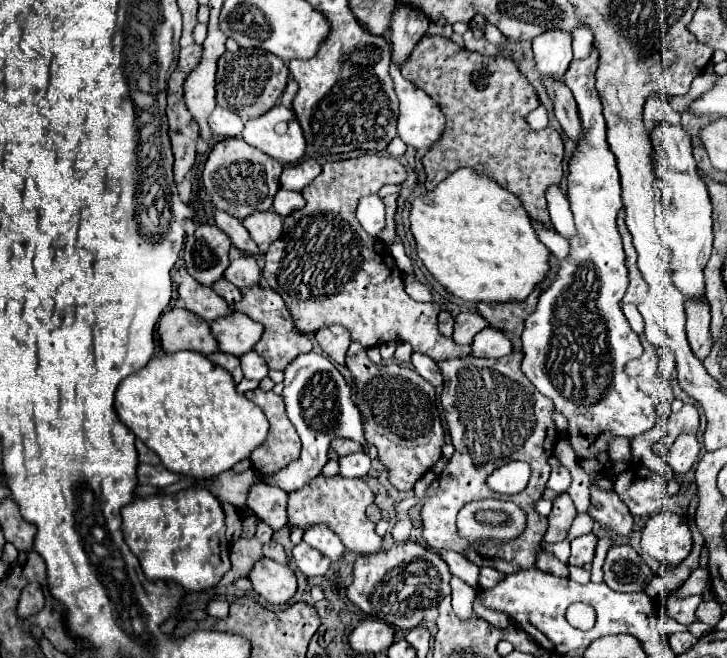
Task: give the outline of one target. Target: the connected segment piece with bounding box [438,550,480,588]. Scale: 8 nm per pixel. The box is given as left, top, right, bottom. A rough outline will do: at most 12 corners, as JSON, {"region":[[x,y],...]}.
{"region":[[451,550],[438,554],[453,576],[471,587],[478,586],[480,568]]}

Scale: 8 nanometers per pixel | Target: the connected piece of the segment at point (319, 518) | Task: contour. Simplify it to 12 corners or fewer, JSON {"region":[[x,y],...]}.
{"region":[[317,476],[289,494],[289,526],[327,522],[347,550],[383,550],[359,478]]}

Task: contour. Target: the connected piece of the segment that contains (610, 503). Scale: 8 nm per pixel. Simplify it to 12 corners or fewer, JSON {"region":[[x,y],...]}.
{"region":[[591,484],[589,514],[613,534],[629,536],[633,516],[617,494]]}

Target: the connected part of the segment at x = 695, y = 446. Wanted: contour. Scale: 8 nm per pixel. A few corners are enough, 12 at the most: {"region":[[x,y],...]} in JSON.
{"region":[[679,436],[663,460],[685,476],[699,460],[695,436]]}

